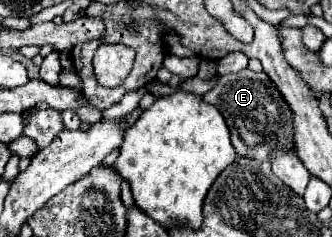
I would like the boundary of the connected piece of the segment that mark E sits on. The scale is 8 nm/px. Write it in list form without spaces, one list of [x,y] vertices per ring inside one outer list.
[[[249,68],[237,74],[217,76],[215,86],[203,94],[205,102],[219,108],[227,128],[231,132],[233,148],[239,156],[267,160],[271,150],[285,148],[293,150],[293,116],[277,88],[271,84],[265,72],[251,72]]]

